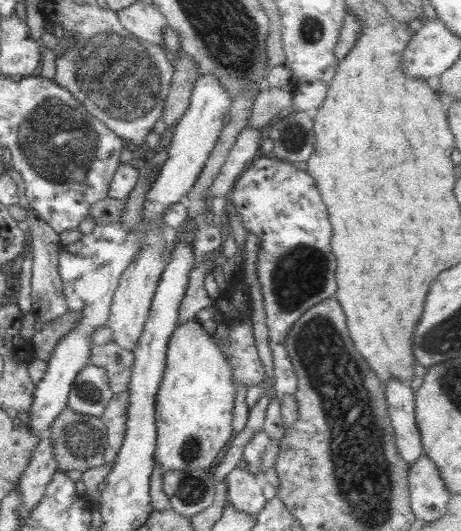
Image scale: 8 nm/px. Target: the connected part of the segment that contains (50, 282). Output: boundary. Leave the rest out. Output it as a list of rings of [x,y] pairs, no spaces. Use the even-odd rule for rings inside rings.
[[[30,206],[26,218],[32,239],[32,255],[34,255],[31,278],[31,301],[32,312],[38,326],[52,323],[54,320],[69,313],[65,295],[63,294],[63,283],[58,269],[58,250],[61,247],[60,236],[43,219],[38,212]]]

